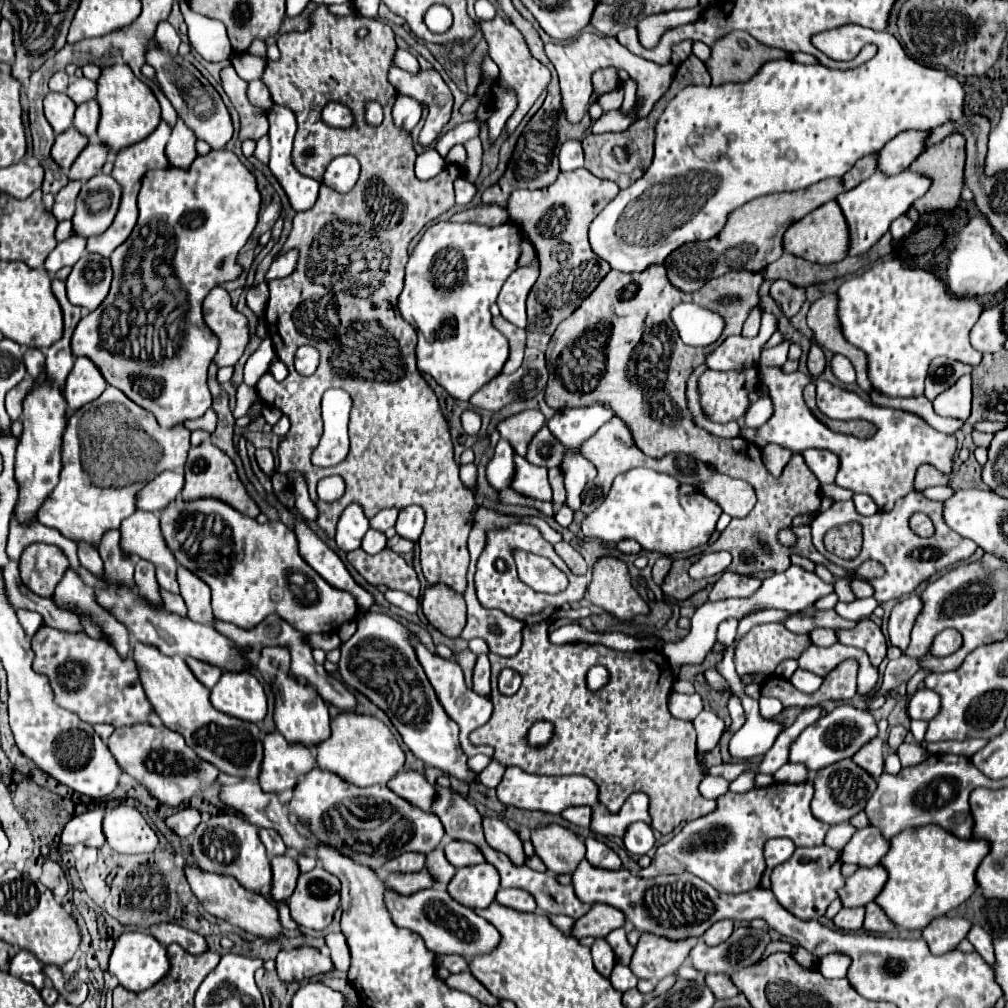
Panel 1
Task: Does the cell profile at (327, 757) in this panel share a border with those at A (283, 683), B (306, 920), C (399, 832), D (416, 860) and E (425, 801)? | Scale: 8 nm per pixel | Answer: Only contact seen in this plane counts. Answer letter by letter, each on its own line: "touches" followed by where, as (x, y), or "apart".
A: touches (327, 738)
B: apart
C: touches (350, 782)
D: apart
E: touches (394, 775)

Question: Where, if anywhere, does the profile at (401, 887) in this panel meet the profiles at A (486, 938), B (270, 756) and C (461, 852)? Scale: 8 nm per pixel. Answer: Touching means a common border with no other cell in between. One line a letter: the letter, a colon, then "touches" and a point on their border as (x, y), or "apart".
A: touches (407, 894)
B: apart
C: apart

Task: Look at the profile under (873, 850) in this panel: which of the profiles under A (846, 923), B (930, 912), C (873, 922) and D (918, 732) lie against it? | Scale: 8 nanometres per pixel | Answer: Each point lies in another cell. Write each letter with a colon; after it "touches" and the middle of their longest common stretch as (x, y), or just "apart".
A: apart
B: touches (886, 853)
C: apart
D: apart

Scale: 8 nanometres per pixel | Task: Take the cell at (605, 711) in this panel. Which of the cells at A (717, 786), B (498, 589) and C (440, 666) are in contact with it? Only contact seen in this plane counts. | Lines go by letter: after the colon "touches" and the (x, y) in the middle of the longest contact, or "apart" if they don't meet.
A: touches (701, 793)
B: touches (537, 622)
C: touches (481, 726)

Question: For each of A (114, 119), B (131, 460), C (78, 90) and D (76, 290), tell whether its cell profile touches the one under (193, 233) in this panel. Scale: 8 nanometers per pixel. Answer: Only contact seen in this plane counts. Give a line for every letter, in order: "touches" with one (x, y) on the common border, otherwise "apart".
A: touches (141, 140)
B: touches (124, 393)
C: apart
D: touches (110, 281)

